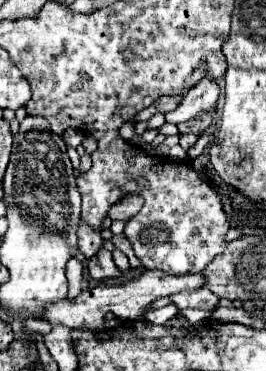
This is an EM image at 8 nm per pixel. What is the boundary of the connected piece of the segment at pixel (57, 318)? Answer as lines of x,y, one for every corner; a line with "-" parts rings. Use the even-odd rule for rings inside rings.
142,270
134,280
130,280
124,286
108,286
108,284
98,284
92,290
80,292
72,302
68,298
60,302
52,302
44,308
44,320
50,324
62,324
72,328
88,328
88,330
105,330
104,320
106,312
112,312
114,316
122,320
138,320
142,316
142,308
150,306
156,298
162,296
172,296
182,290
198,290
206,284
204,274
184,274
184,276
172,276
164,274
162,270

